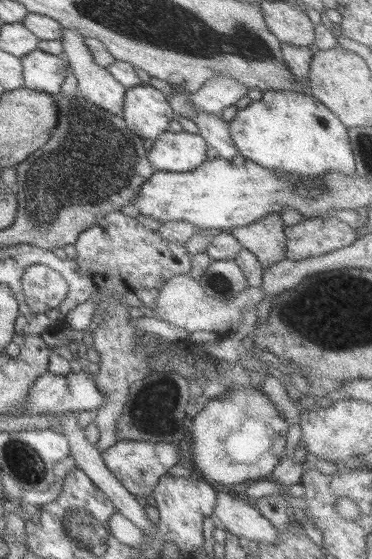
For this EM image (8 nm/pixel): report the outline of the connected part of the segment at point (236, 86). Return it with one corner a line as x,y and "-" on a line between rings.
214,76
191,96
191,104
208,114
221,115
224,108
236,104
248,89
230,77

